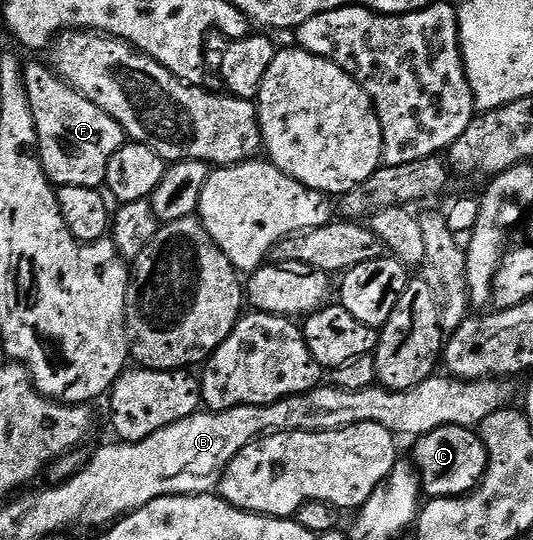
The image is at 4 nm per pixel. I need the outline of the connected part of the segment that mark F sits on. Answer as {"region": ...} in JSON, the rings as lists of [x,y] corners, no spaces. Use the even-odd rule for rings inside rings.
{"region":[[[27,62],[24,67],[26,93],[36,123],[37,153],[42,171],[58,187],[101,188],[106,181],[108,161],[127,142],[126,133],[117,121],[104,113],[104,109],[92,105],[92,101],[68,86],[43,63]]]}

